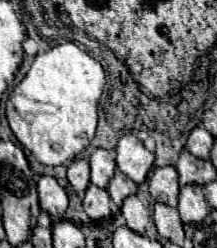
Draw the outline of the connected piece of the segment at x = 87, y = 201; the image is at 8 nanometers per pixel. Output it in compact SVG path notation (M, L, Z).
M89 185L87 191L85 191L83 209L89 215L89 219L93 219L93 221L109 219L111 217L111 199L109 199L109 193L105 189L101 189L101 187Z

